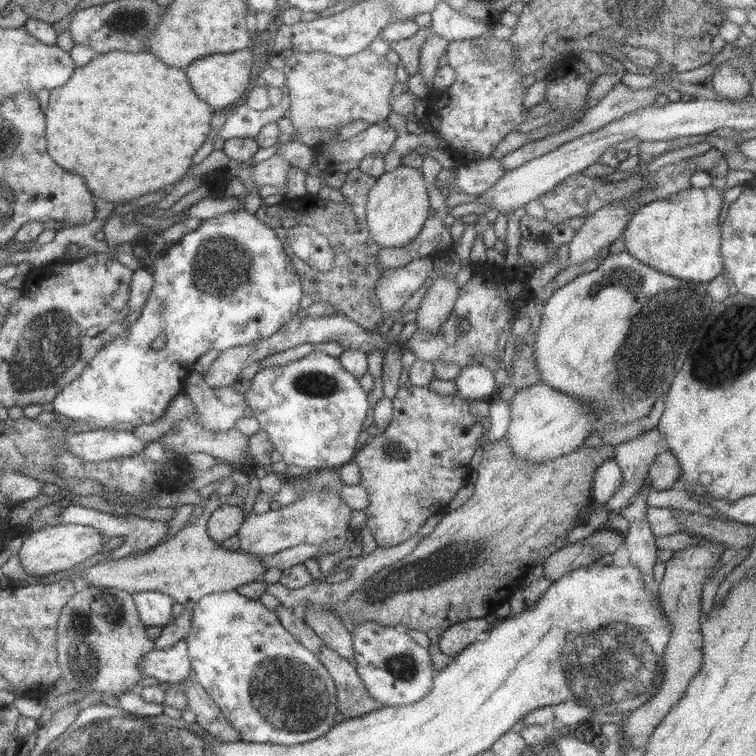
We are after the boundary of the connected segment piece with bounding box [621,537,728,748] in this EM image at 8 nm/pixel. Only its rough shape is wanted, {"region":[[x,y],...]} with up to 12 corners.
{"region":[[728,546],[674,551],[658,586],[671,624],[665,679],[622,721],[647,747],[703,663],[700,591]]}

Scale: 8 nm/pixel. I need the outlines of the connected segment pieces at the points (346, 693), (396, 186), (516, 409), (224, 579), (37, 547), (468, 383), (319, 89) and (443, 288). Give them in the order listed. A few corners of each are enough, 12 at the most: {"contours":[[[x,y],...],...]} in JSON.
{"contours":[[[326,646],[316,655],[334,679],[344,719],[385,707],[370,697],[354,663]],[[421,168],[375,179],[368,232],[404,248],[422,232],[430,194]],[[542,382],[511,400],[506,434],[542,464],[582,446],[588,403]],[[199,519],[139,554],[77,572],[130,594],[168,593],[185,609],[236,591],[268,569],[259,555],[224,549]],[[91,526],[31,532],[17,554],[28,574],[71,570],[108,537]],[[482,365],[460,370],[454,384],[463,399],[487,400],[498,388]],[[368,47],[290,55],[294,133],[386,121],[398,68]],[[434,277],[420,309],[418,328],[435,331],[451,316],[456,278]]]}

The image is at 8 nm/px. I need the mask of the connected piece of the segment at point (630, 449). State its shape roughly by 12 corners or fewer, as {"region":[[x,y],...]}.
{"region":[[653,427],[614,445],[623,485],[603,505],[621,512],[667,446]]}

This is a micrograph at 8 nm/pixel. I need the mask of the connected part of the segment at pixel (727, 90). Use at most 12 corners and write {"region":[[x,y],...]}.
{"region":[[728,63],[715,69],[711,85],[732,102],[743,102],[749,79]]}

